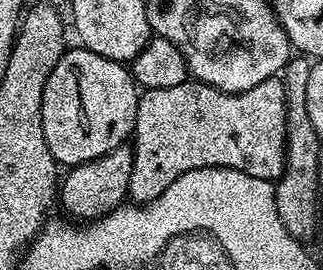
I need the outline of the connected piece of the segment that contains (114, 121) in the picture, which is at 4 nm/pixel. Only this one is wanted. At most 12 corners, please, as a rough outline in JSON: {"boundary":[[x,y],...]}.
{"boundary":[[67,48],[44,83],[59,166],[127,144],[139,96],[123,62]]}

